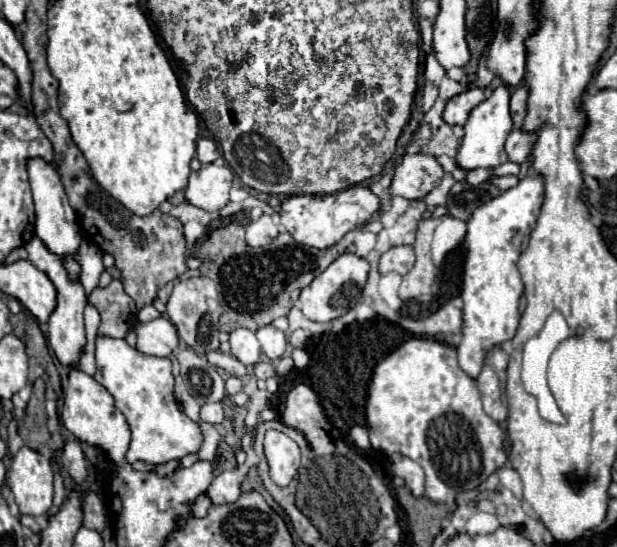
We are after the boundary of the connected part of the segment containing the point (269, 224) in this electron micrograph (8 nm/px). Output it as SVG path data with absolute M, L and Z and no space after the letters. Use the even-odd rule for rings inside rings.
M261 216L259 220L251 222L247 226L247 234L245 234L245 242L251 246L251 248L257 248L257 246L265 246L269 244L269 240L273 240L275 236L279 234L277 230L277 224L273 222L271 216Z

